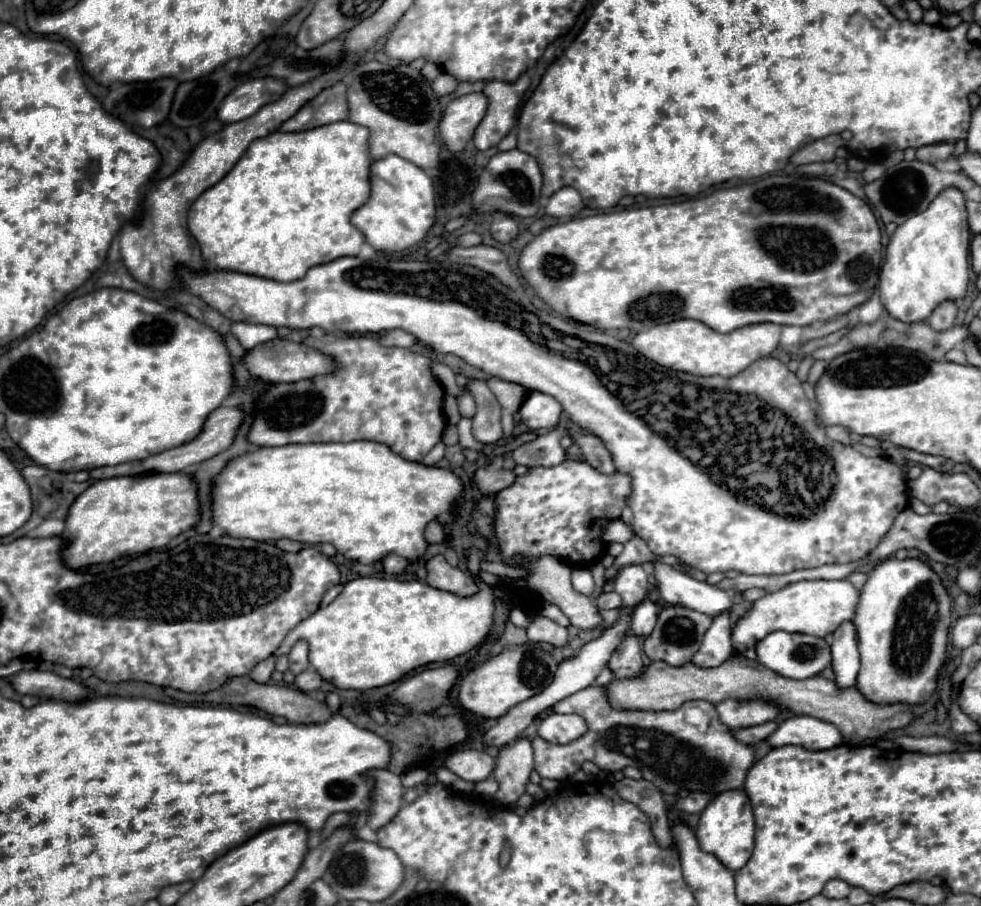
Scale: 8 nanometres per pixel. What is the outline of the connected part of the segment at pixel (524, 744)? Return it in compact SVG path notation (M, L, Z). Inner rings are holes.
M521 738L499 750L497 766L495 766L495 782L499 790L495 800L499 806L515 808L521 794L525 794L525 786L529 782L529 774L533 770L533 748L531 742Z

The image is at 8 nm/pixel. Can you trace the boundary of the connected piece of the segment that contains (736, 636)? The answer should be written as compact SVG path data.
M801 580L789 584L773 594L765 594L763 598L751 604L751 610L737 622L731 634L733 648L735 652L753 648L755 642L759 642L759 638L765 638L769 632L775 630L825 638L827 634L833 634L843 622L853 620L857 604L859 590L849 580Z

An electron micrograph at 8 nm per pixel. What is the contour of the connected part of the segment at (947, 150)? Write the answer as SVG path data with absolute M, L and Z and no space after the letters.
M935 144L935 146L921 146L917 148L917 160L921 162L941 162L941 160L949 160L953 154L955 146L953 144Z

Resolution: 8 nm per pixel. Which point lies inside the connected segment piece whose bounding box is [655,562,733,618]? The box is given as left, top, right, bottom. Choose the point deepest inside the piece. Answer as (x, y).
(676, 588)

